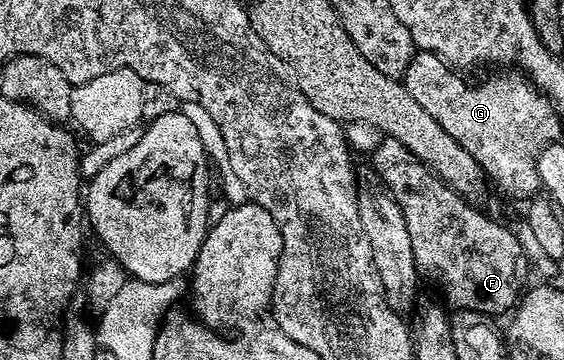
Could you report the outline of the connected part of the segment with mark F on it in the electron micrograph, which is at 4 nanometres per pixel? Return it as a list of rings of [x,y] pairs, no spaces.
[[[383,138],[381,142],[382,144],[374,151],[372,166],[375,176],[380,180],[382,186],[390,192],[390,195],[396,201],[396,205],[400,207],[400,213],[404,215],[404,225],[408,227],[408,237],[412,239],[412,257],[416,257],[419,276],[426,278],[427,275],[430,279],[438,279],[438,287],[442,290],[443,297],[451,303],[451,308],[475,311],[487,317],[495,317],[494,315],[502,314],[505,316],[507,313],[513,312],[516,304],[519,302],[520,296],[523,294],[524,286],[522,287],[522,282],[526,279],[526,267],[528,268],[528,260],[526,254],[522,251],[522,246],[520,245],[517,234],[515,234],[513,230],[509,231],[504,224],[497,223],[494,219],[489,219],[484,212],[477,211],[477,209],[470,204],[473,202],[467,201],[463,196],[459,195],[457,191],[452,190],[443,179],[438,178],[430,168],[425,167],[411,151],[404,149],[404,145],[400,145],[400,141]]]

